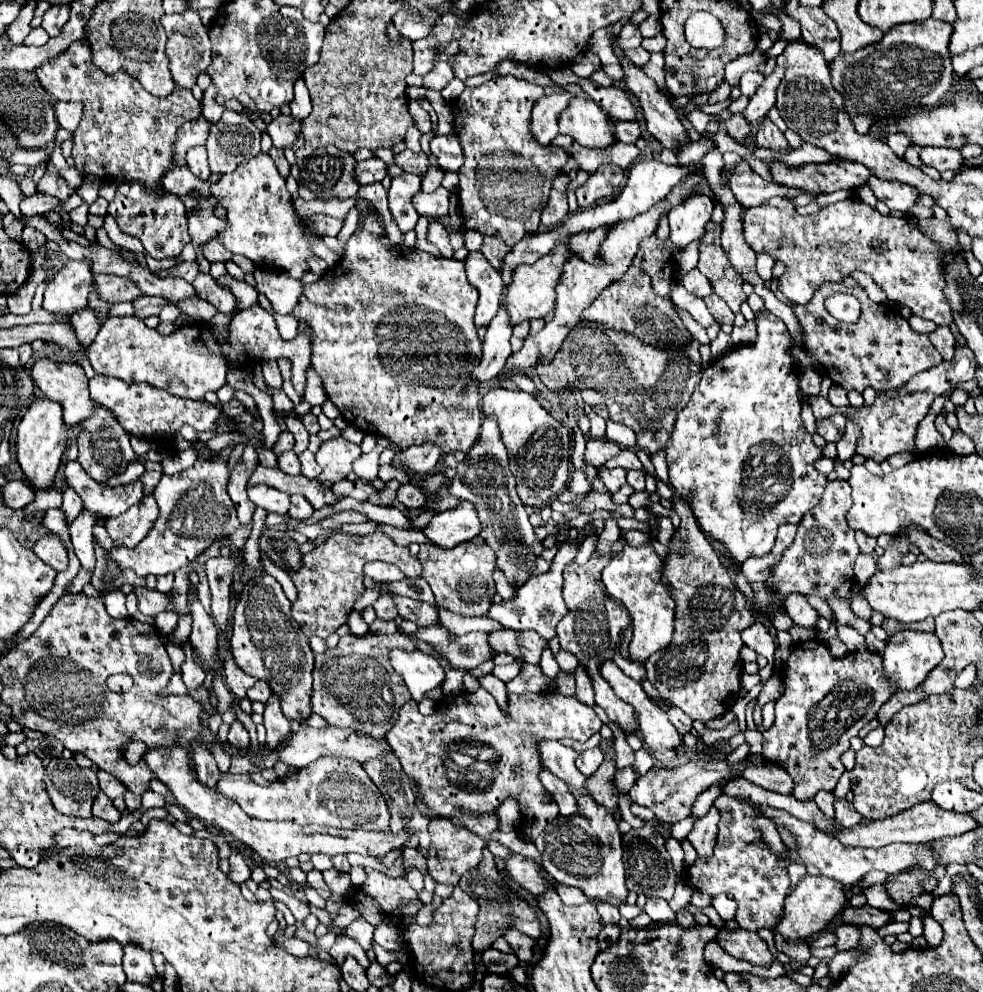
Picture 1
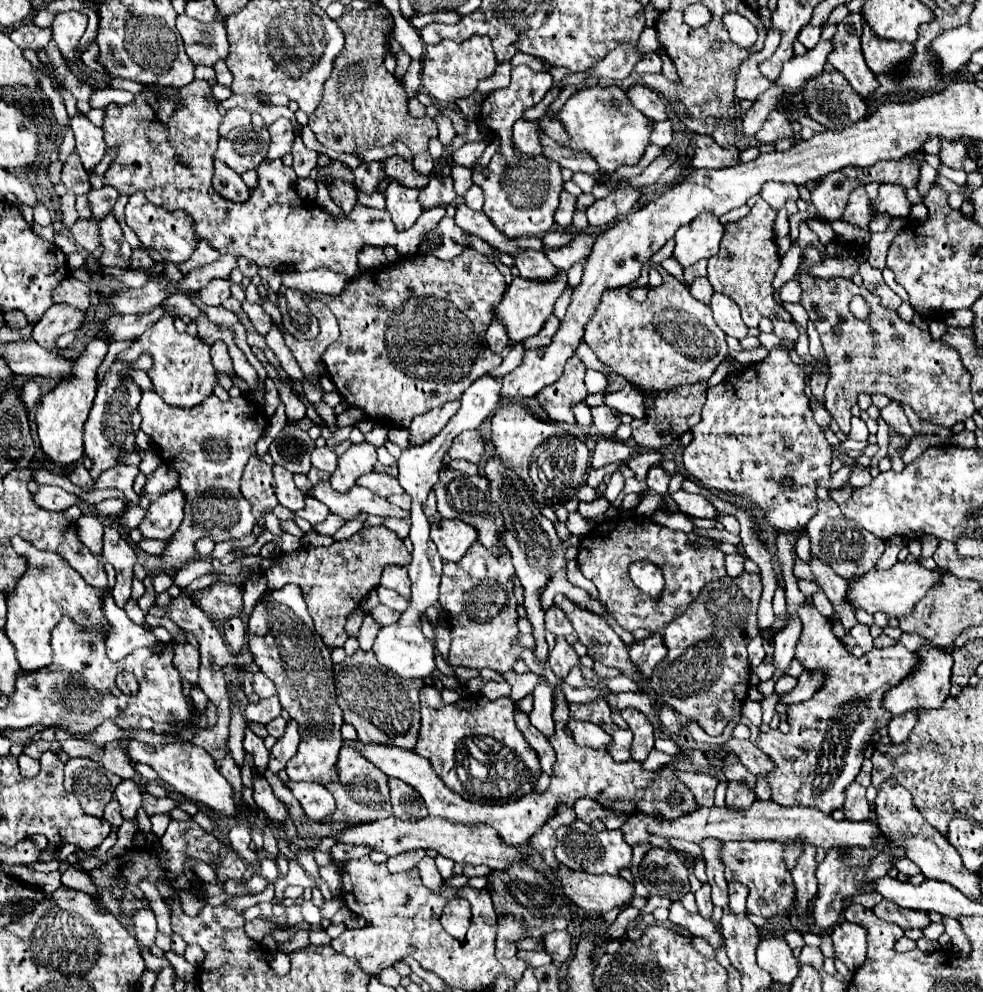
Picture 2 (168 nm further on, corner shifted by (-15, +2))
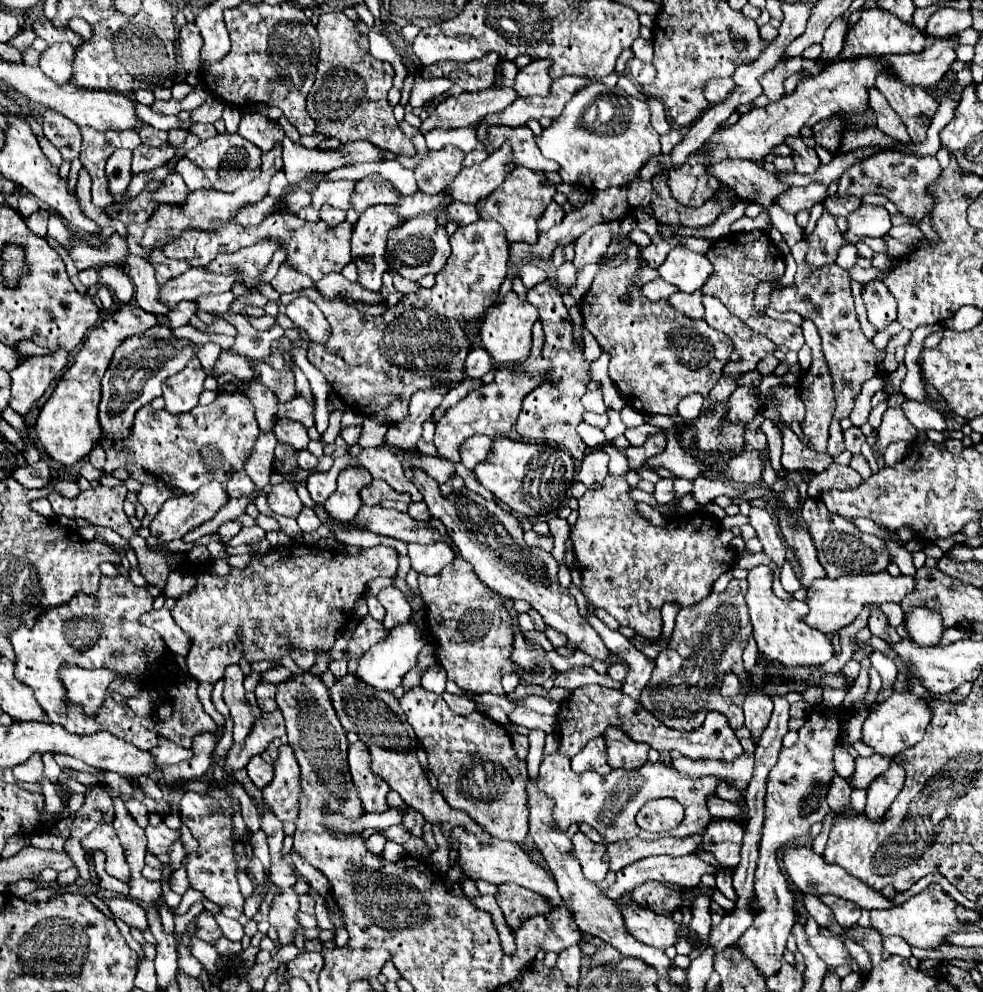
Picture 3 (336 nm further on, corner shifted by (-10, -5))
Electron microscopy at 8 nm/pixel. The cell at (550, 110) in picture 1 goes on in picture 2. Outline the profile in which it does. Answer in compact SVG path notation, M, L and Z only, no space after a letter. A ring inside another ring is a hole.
M516 120L516 124L512 126L512 142L514 142L516 152L520 152L524 156L540 156L542 146L538 140L538 134L540 134L538 120L534 120L534 122Z

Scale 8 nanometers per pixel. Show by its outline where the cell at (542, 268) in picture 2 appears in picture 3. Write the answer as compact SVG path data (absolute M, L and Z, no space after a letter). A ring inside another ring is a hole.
M545 279L539 285L531 287L527 291L527 301L539 309L539 321L545 331L545 345L541 357L527 359L519 367L527 371L553 369L553 373L551 379L543 383L543 387L537 387L535 391L531 391L531 395L527 395L527 399L523 399L523 409L517 419L517 431L525 441L547 443L551 447L569 451L575 461L581 461L585 457L587 447L577 435L575 427L583 421L585 407L581 405L581 397L585 395L589 383L589 363L583 359L583 347L573 341L571 319L567 307L563 305L561 291L555 287L553 279Z

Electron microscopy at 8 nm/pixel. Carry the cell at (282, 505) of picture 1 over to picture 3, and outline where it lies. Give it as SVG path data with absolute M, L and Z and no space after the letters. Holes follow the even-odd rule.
M279 483L275 485L269 495L267 495L267 501L269 501L269 507L275 515L285 515L285 517L297 517L303 509L303 503L301 499L297 497L295 489L291 483Z

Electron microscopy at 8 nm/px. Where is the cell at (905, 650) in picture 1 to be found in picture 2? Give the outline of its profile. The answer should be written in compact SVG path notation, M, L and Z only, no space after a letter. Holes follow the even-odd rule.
M922 648L918 652L920 656L920 666L916 672L912 672L908 678L904 678L896 688L892 688L884 696L884 708L892 716L904 716L910 710L928 710L928 708L940 708L944 700L950 696L950 670L952 670L952 656L944 654L942 650L936 648Z

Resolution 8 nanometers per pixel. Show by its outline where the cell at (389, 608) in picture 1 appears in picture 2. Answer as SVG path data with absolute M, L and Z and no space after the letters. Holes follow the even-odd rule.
M378 604L378 606L374 606L374 608L370 610L370 616L376 620L376 624L388 626L388 624L394 624L394 622L396 622L396 618L400 616L400 612L396 612L396 610L392 610L392 608L386 608L386 606Z

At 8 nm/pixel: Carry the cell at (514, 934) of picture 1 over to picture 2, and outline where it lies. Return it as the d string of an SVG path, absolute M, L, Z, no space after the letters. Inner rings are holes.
M554 930L544 938L546 952L554 958L556 966L562 966L570 960L572 954L572 934L568 930Z

